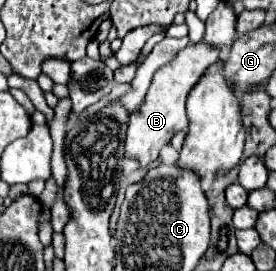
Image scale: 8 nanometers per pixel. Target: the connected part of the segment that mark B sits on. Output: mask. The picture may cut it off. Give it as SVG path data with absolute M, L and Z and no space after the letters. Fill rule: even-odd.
M204 42L188 44L184 50L178 52L178 56L168 62L164 68L156 70L152 84L148 88L148 94L144 98L144 104L130 114L128 134L126 134L126 158L136 160L140 166L154 166L158 162L160 148L172 140L172 136L180 130L188 128L186 118L186 96L190 88L196 84L196 80L204 74L204 70L216 62L220 56L218 48L212 48Z

